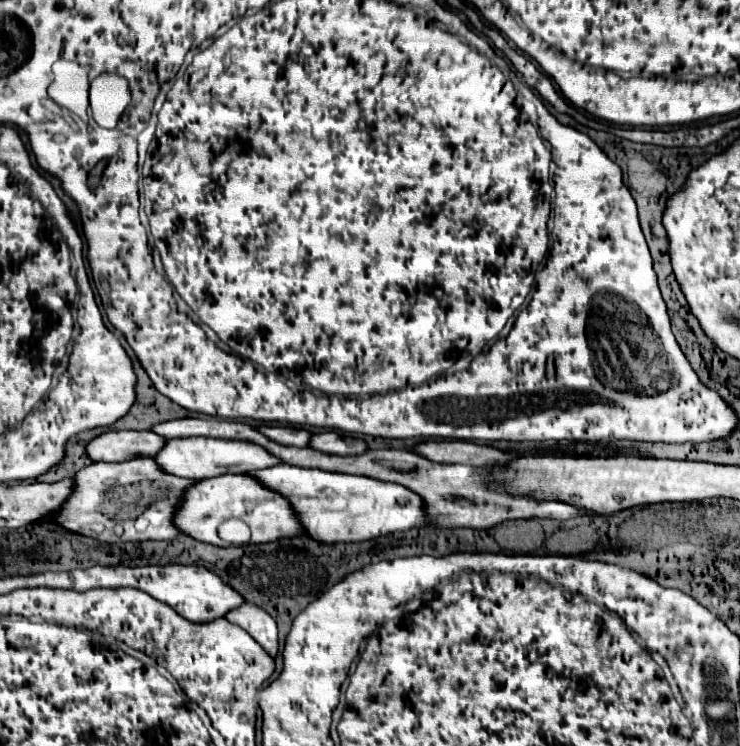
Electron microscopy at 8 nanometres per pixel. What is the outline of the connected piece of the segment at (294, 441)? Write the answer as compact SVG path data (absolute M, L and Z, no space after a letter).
M259 425L257 431L261 431L267 439L275 439L279 445L305 445L305 439L309 439L309 431L297 429L297 427L273 427L273 425Z

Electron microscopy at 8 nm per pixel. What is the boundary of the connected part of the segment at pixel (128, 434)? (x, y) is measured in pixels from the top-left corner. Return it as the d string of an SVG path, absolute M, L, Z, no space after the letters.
M107 431L87 443L91 461L125 461L137 455L153 457L165 439L151 431Z

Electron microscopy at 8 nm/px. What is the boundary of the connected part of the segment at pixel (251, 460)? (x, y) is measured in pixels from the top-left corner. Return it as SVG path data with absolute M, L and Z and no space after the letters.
M205 437L169 439L161 447L161 451L153 457L153 461L163 473L185 479L209 479L227 473L245 473L245 471L277 465L277 459L273 459L273 455L267 455L267 451L261 451L261 447L253 443L221 441L221 439L205 439Z

